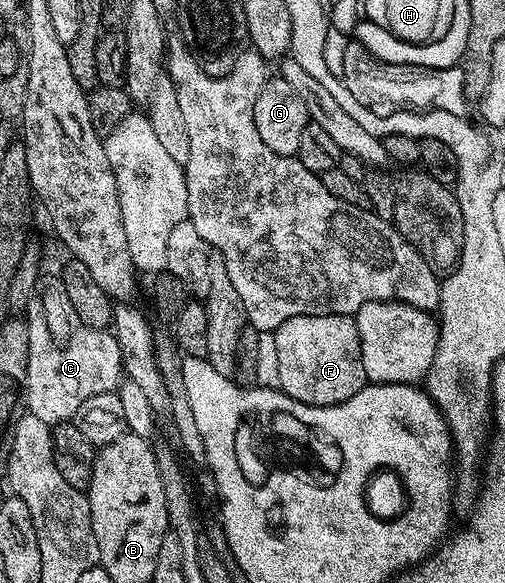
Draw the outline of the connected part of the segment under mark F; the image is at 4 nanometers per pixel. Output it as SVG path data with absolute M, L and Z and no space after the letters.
M351 314L294 316L274 331L278 348L279 389L311 406L337 406L354 396L368 382L362 368L362 348Z

